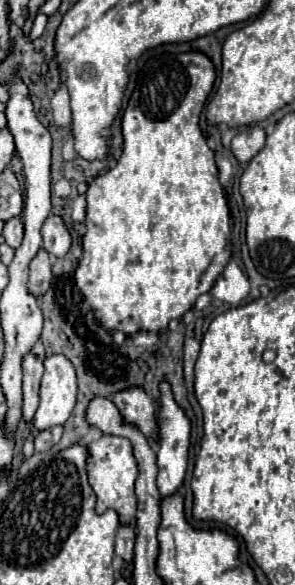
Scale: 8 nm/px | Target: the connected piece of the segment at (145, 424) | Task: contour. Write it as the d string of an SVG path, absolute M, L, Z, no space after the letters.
M139 388L123 390L123 394L115 394L113 404L121 412L125 424L133 424L151 442L159 440L159 424L157 424L155 406L143 390Z

